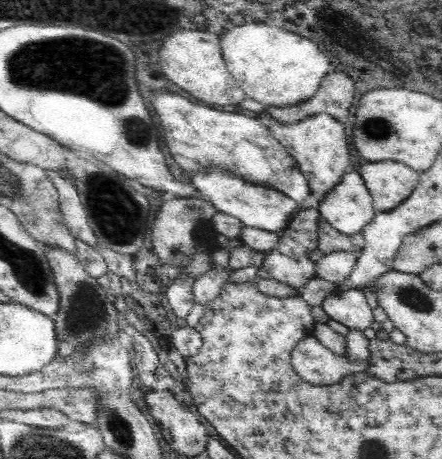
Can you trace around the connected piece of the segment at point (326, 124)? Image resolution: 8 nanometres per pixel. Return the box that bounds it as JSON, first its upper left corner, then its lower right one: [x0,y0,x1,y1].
[241,98,351,195]

